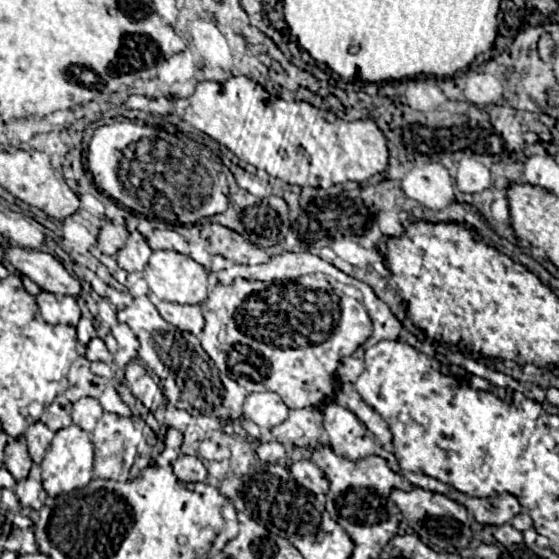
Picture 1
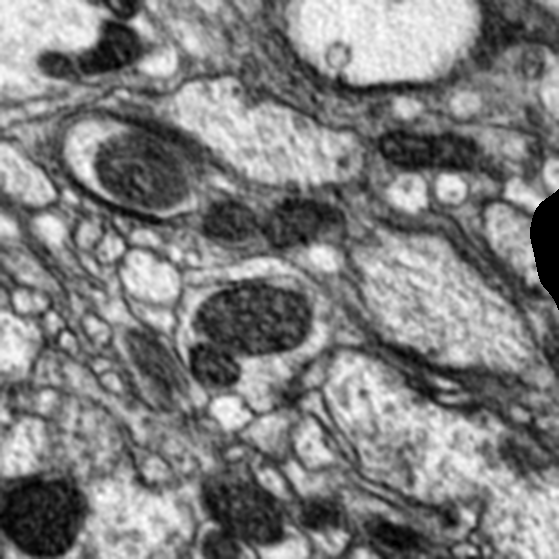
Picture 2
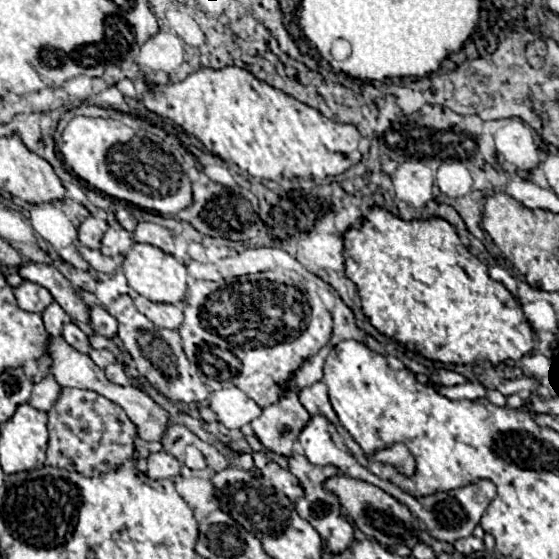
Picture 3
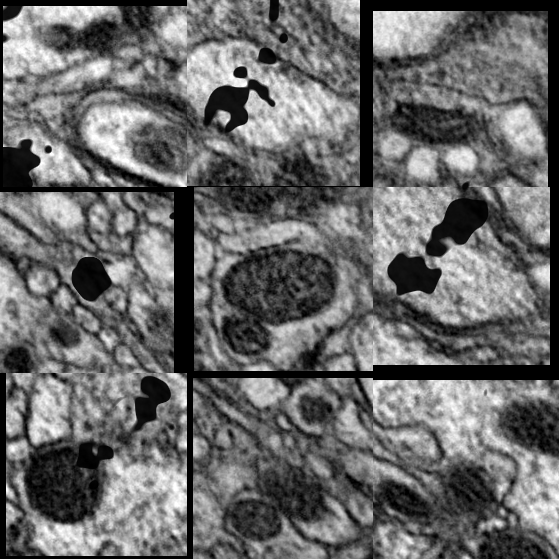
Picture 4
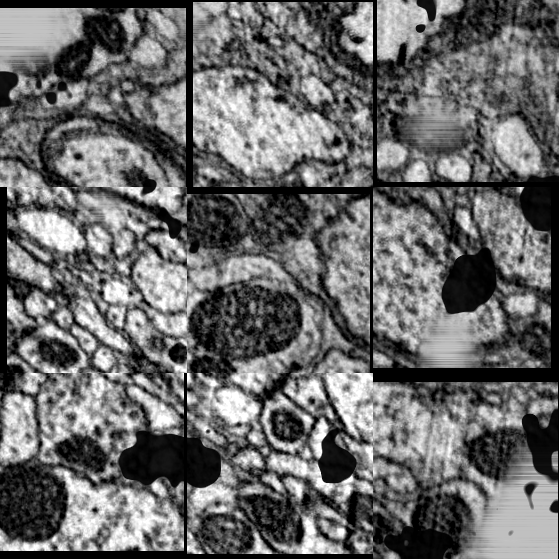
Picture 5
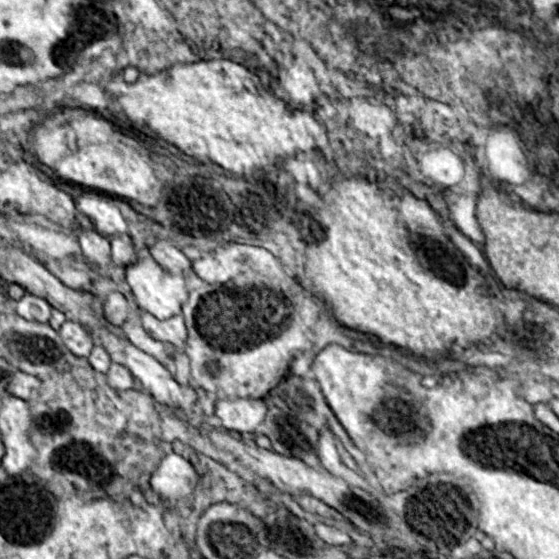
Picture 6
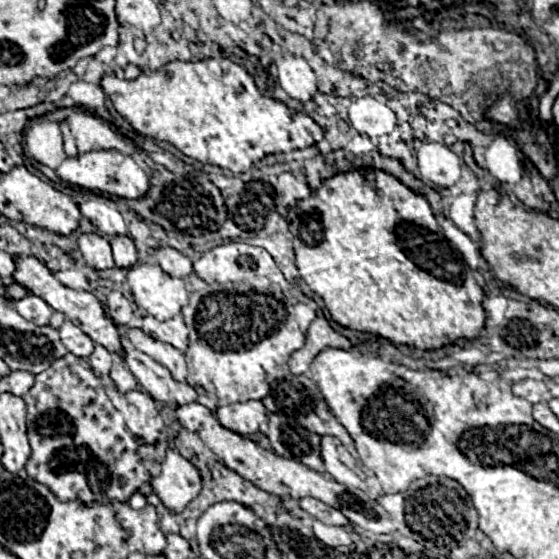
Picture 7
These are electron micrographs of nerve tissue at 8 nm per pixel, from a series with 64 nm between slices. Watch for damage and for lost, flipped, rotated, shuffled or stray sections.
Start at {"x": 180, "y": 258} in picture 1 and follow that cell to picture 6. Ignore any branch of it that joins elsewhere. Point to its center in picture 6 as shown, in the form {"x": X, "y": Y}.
{"x": 158, "y": 292}

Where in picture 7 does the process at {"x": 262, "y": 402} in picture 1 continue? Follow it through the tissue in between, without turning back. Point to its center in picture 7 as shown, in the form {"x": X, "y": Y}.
{"x": 246, "y": 418}

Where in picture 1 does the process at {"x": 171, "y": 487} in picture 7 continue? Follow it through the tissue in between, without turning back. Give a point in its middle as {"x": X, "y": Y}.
{"x": 187, "y": 469}

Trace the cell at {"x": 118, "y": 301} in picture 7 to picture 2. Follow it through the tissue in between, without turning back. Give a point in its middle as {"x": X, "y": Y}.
{"x": 97, "y": 330}

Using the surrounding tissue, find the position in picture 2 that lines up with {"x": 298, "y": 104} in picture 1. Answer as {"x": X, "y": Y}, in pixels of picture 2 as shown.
{"x": 281, "y": 107}

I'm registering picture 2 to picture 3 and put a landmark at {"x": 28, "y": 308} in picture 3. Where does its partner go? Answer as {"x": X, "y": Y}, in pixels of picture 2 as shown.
{"x": 24, "y": 315}

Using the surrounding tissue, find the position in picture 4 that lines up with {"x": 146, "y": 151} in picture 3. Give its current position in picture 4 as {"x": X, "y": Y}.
{"x": 169, "y": 132}

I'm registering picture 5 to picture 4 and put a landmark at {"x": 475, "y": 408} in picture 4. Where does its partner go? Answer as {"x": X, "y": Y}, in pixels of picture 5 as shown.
{"x": 451, "y": 438}

